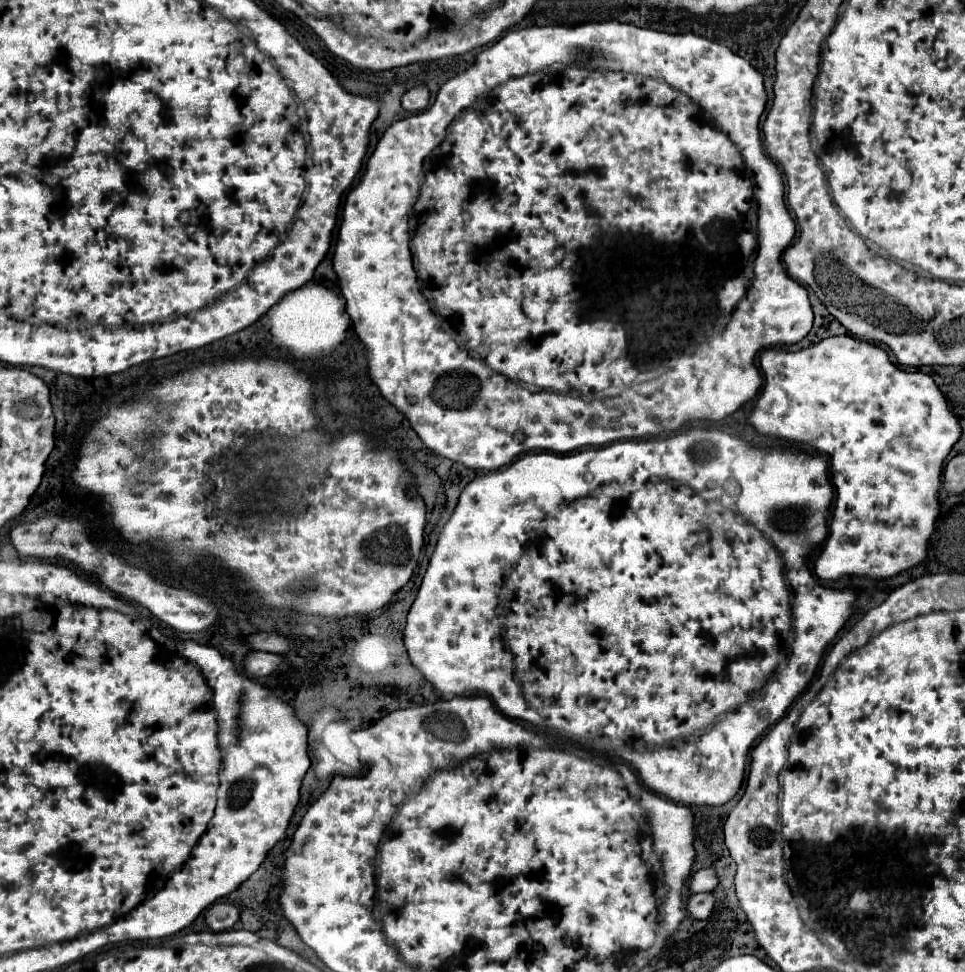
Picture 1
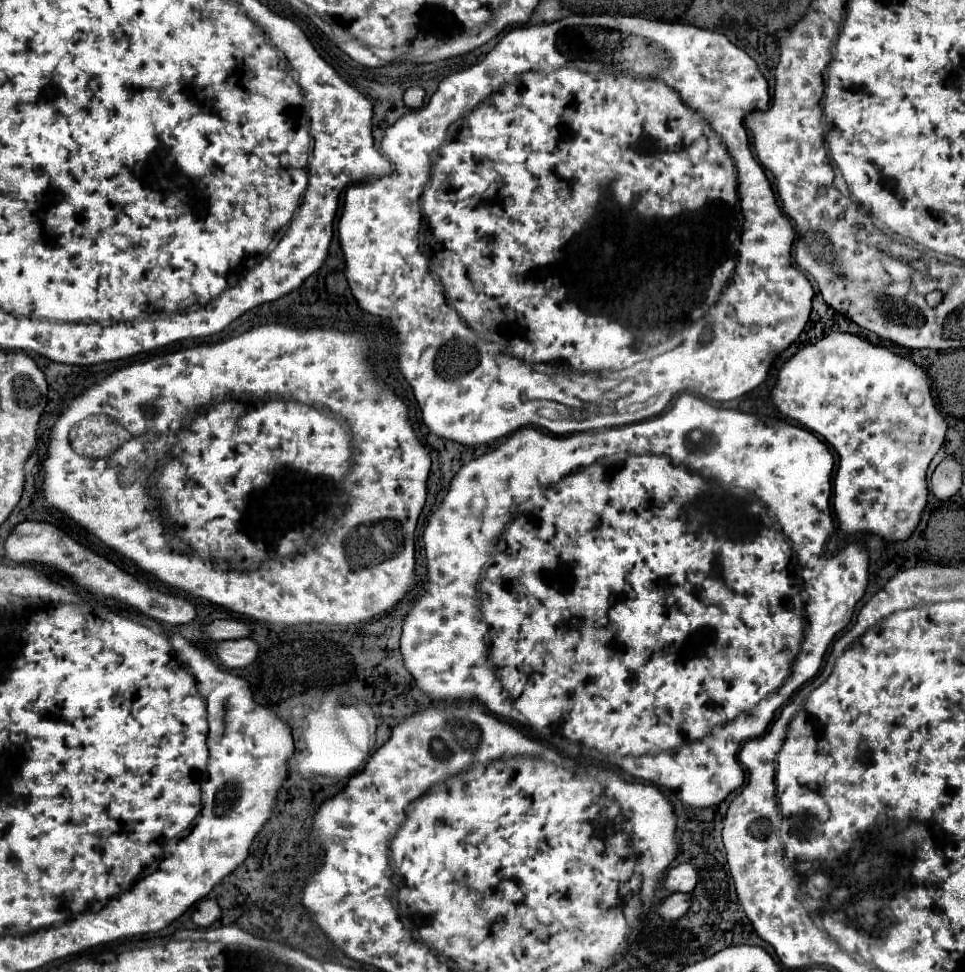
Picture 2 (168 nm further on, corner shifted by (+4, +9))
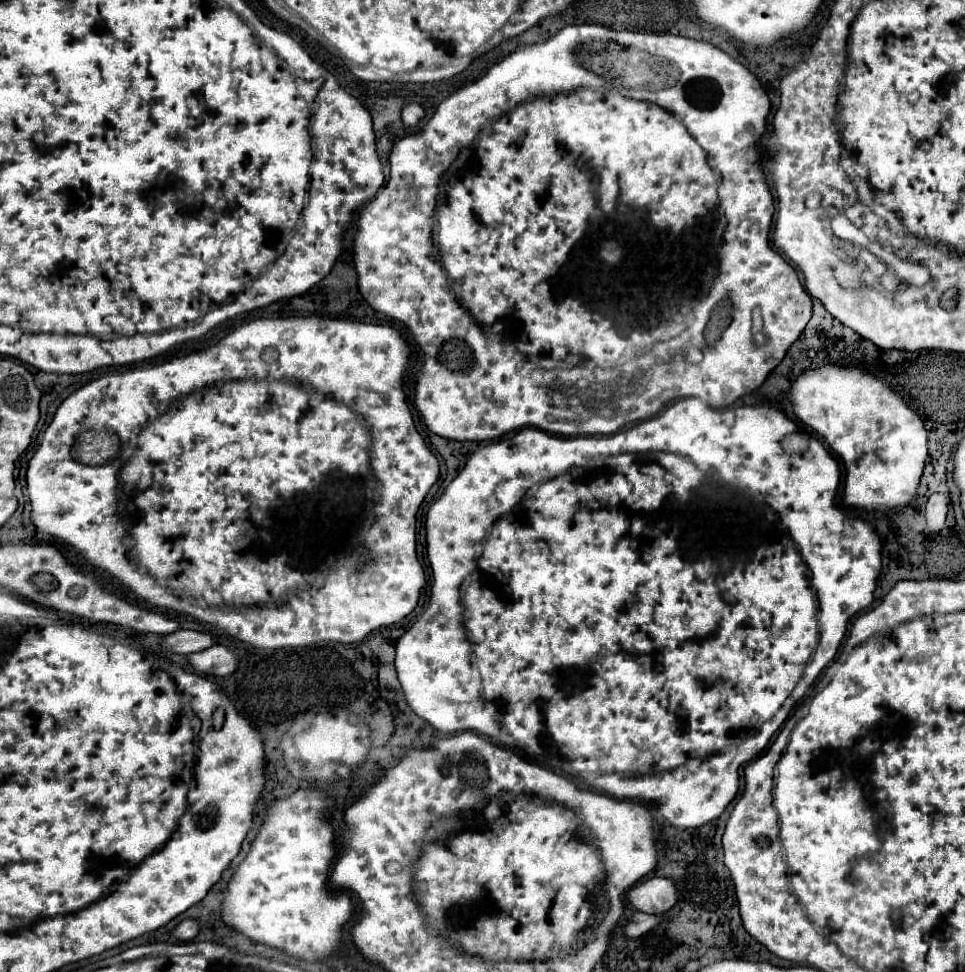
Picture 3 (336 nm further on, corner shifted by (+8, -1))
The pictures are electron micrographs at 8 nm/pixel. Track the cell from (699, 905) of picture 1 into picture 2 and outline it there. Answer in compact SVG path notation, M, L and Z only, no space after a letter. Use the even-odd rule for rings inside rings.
M672 893L668 895L658 907L656 907L656 913L662 917L662 919L668 919L668 921L674 921L674 919L680 919L682 913L686 913L690 907L690 895L678 895L678 893Z

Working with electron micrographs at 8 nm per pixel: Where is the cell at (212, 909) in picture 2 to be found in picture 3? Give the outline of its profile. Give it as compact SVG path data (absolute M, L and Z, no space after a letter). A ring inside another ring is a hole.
M184 919L176 929L174 929L174 935L182 941L192 941L200 931L200 921L196 919Z

